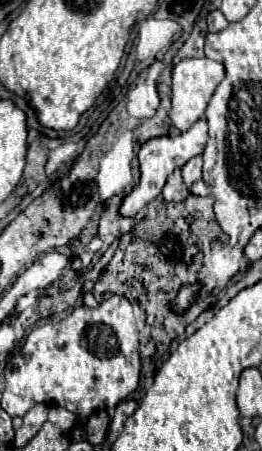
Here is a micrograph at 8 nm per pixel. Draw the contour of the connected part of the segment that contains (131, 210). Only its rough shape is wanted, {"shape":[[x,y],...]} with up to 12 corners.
{"shape":[[207,121],[149,139],[139,151],[141,181],[119,213],[135,217],[161,193],[167,175],[201,155]]}

